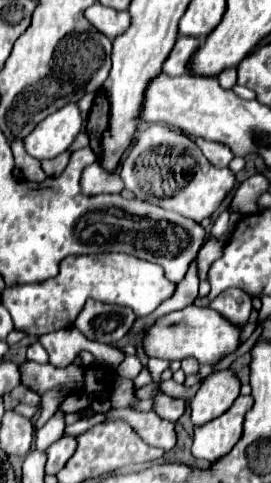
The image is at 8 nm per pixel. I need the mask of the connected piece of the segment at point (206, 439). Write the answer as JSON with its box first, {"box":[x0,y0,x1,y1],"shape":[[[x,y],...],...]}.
{"box":[192,395,254,461],"shape":[[[240,395],[224,415],[194,429],[192,455],[196,459],[206,461],[216,461],[224,457],[238,443],[242,435],[244,415],[252,409],[252,405],[254,405],[252,397]]]}

